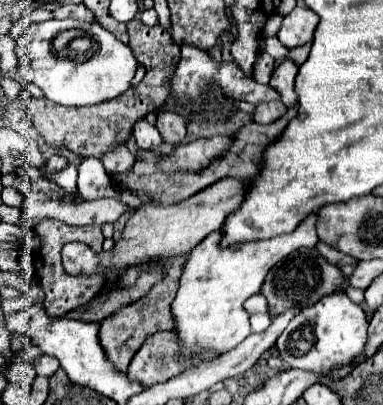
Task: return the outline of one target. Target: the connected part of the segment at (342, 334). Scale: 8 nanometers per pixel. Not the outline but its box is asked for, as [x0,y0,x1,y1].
[277,290,367,372]

